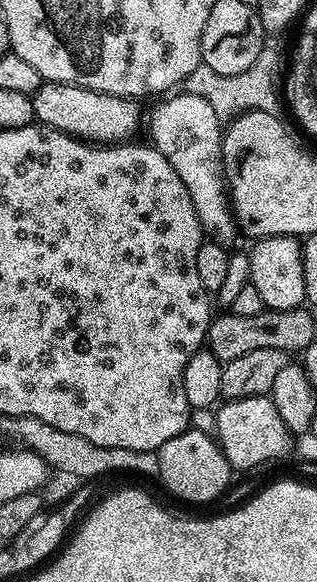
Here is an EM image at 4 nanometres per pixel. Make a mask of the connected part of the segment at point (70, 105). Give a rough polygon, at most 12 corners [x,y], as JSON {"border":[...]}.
{"border":[[48,80],[35,120],[88,142],[123,142],[134,99]]}

